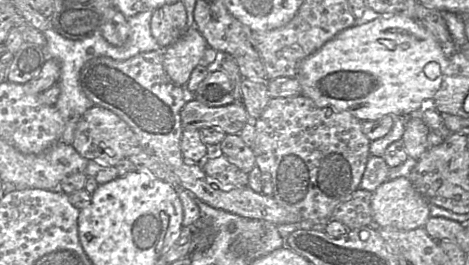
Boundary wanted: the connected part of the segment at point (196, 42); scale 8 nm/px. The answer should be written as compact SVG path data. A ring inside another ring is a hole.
M196 27L187 28L164 50L163 66L169 78L185 87L192 70L202 61L207 47L204 36Z

